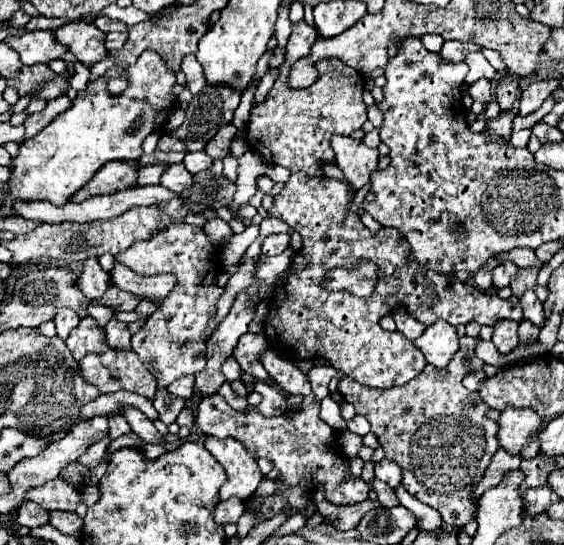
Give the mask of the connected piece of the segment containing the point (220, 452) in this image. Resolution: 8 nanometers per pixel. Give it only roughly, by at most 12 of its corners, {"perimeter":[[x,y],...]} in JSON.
{"perimeter":[[207,438],[225,468],[219,498],[247,500],[263,474],[235,438]]}

